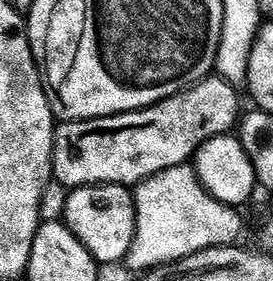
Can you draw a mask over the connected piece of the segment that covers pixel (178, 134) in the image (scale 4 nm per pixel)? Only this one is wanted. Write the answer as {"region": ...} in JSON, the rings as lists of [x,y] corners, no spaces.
{"region":[[[213,74],[206,79],[200,80],[198,84],[194,84],[193,87],[186,90],[186,92],[180,92],[171,98],[160,100],[158,104],[153,104],[149,108],[141,108],[137,112],[119,112],[115,116],[104,116],[103,118],[95,118],[94,120],[71,120],[58,123],[53,133],[53,180],[65,184],[65,187],[69,190],[74,188],[88,188],[94,184],[136,186],[140,184],[141,181],[151,178],[163,170],[192,161],[203,146],[203,142],[207,142],[216,136],[230,135],[230,133],[238,127],[239,121],[243,116],[243,107],[241,108],[241,100],[237,97],[237,93],[239,92],[236,87],[221,79],[218,75]]]}

